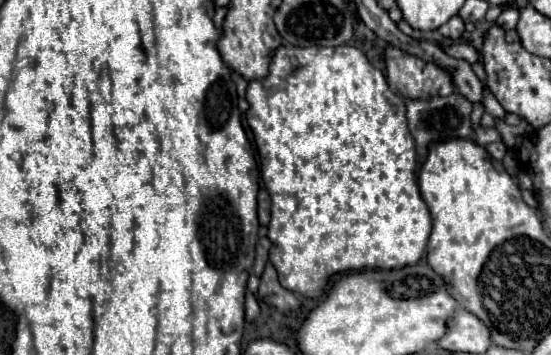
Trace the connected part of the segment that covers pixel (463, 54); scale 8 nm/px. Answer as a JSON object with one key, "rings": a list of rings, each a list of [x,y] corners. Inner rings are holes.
{"rings":[[[450,45],[450,47],[444,47],[450,55],[454,55],[456,59],[464,59],[468,63],[478,63],[480,59],[480,51],[472,45]]]}

